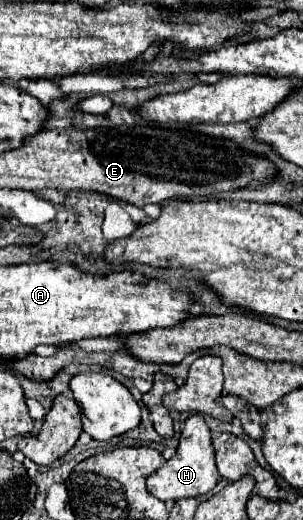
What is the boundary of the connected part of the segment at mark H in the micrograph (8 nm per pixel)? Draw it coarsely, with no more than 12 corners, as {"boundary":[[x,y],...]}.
{"boundary":[[185,421],[177,455],[147,477],[161,501],[201,497],[221,479],[211,431]]}

